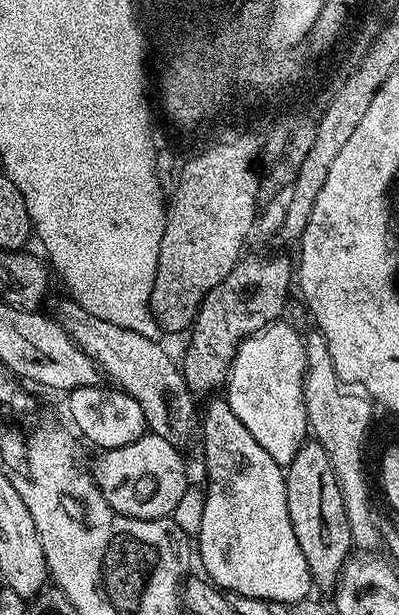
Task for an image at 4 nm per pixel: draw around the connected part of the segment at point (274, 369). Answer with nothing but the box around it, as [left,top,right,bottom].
[227,322,310,469]

